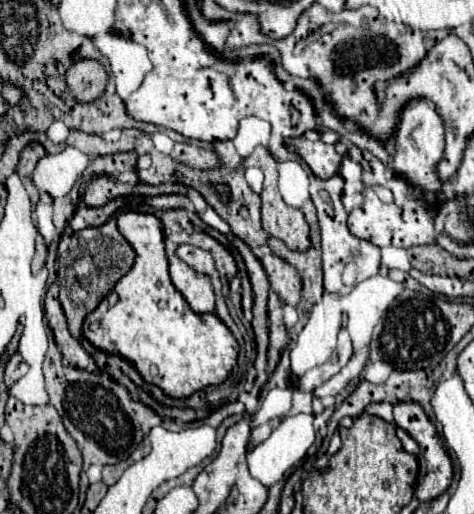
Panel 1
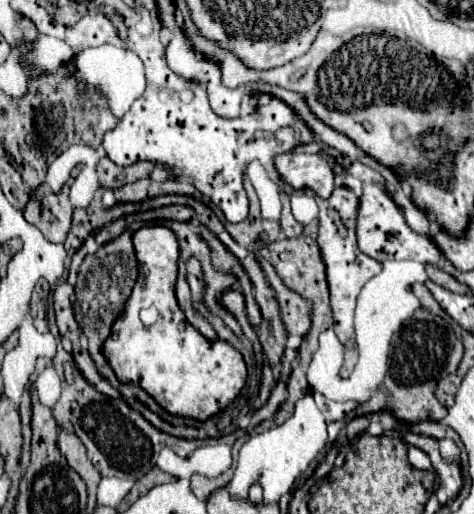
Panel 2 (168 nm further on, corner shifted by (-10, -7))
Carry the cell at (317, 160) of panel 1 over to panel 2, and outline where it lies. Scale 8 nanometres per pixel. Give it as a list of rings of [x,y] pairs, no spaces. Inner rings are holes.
[[[282,153],[276,157],[276,167],[286,183],[296,189],[310,187],[322,199],[328,199],[334,191],[334,171],[322,155],[306,153]]]

